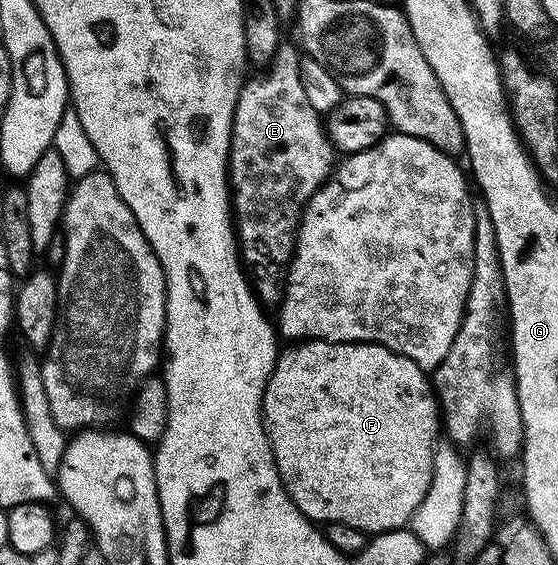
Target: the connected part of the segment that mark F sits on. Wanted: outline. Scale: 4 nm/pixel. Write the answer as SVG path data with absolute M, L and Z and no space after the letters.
M312 339L284 346L280 350L273 373L267 378L267 388L263 390L263 432L271 446L277 473L304 517L319 525L344 523L368 533L398 531L410 524L417 505L421 505L421 501L425 501L425 493L429 493L429 481L433 477L433 453L441 435L441 412L428 372L409 361L409 357L393 353L376 343L326 343Z

